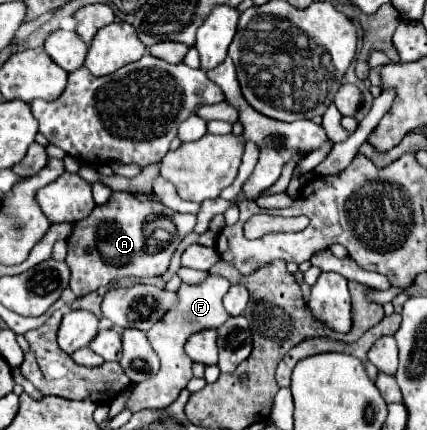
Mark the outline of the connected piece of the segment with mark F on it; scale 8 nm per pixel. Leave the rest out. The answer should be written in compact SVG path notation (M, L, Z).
M210 274L202 284L196 284L196 286L182 284L180 286L178 306L172 308L160 322L156 322L148 330L148 340L150 340L154 352L158 354L162 366L156 376L152 376L136 386L134 394L126 402L126 408L130 408L132 412L144 410L144 408L158 410L158 408L170 406L178 398L180 390L186 388L186 384L192 380L192 360L184 352L184 344L192 332L196 332L200 328L218 328L228 320L230 314L222 306L222 298L228 292L228 288L230 288L230 282L226 282L222 276L214 276L214 274Z

